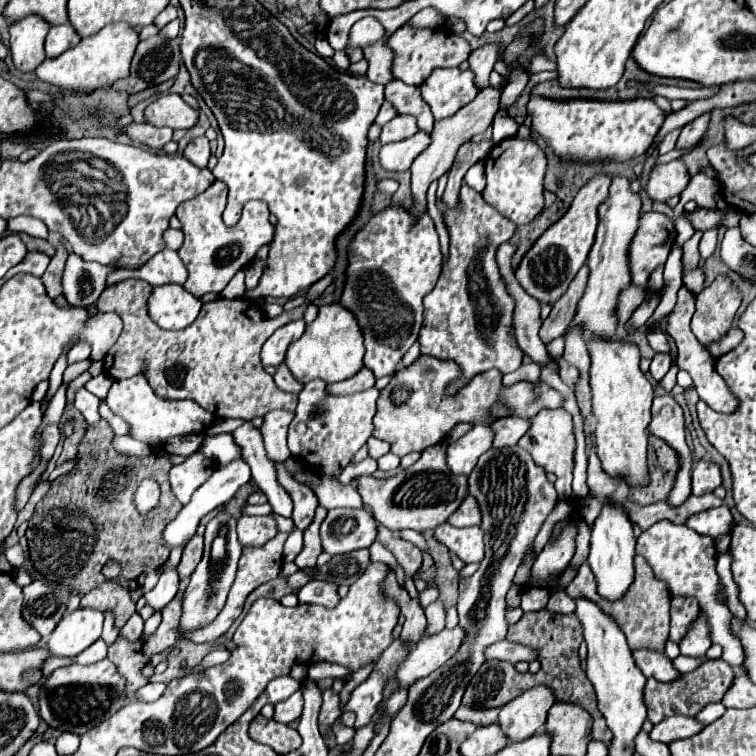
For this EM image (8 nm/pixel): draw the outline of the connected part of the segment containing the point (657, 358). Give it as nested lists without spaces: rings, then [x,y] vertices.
[[[661,352],[655,354],[653,360],[651,360],[651,368],[649,368],[651,376],[653,376],[655,380],[661,380],[661,378],[665,376],[665,372],[669,370],[669,364],[671,364],[671,356],[661,354]]]

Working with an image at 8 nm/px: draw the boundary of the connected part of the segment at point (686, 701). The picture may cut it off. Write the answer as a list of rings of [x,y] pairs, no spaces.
[[[703,660],[703,664],[687,674],[681,674],[679,680],[671,682],[657,682],[655,678],[647,678],[645,686],[645,706],[647,718],[657,724],[669,716],[695,716],[703,706],[709,702],[721,702],[723,694],[731,686],[735,670],[725,660]]]

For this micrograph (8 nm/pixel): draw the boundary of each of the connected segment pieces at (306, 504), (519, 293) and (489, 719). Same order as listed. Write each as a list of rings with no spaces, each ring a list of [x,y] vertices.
[[[275,464],[275,466],[277,466],[277,472],[279,472],[281,486],[291,494],[293,504],[295,504],[291,518],[293,518],[293,522],[299,530],[305,530],[313,520],[315,508],[319,506],[319,502],[315,500],[315,492],[309,486],[299,484],[293,476],[289,476],[281,464]]]
[[[501,244],[497,248],[497,264],[499,264],[499,272],[501,278],[507,286],[507,292],[511,294],[511,298],[515,300],[515,312],[513,312],[513,330],[515,330],[515,340],[519,344],[519,348],[533,360],[539,364],[547,364],[549,356],[545,350],[545,344],[539,340],[539,328],[541,328],[541,320],[539,320],[539,302],[529,296],[517,282],[513,268],[511,268],[511,256],[515,252],[515,244]]]
[[[461,706],[461,708],[455,712],[455,716],[457,716],[459,720],[463,720],[463,716],[465,716],[465,720],[471,722],[471,724],[475,724],[477,728],[495,724],[495,722],[497,722],[497,714],[499,714],[499,710],[471,710],[471,708],[467,710],[465,706]]]

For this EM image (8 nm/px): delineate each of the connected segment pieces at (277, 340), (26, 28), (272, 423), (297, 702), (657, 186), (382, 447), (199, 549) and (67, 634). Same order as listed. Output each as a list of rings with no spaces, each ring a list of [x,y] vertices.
[[[295,320],[275,330],[275,334],[269,336],[269,340],[263,344],[263,350],[261,350],[263,366],[279,366],[285,358],[289,344],[301,338],[303,332],[305,332],[305,320]]]
[[[27,16],[11,24],[9,50],[17,70],[35,72],[35,68],[45,60],[43,44],[49,28],[51,26],[39,16]]]
[[[271,410],[263,416],[263,426],[259,428],[265,444],[267,458],[273,462],[283,462],[291,456],[287,448],[287,428],[293,420],[293,412],[287,410]]]
[[[299,688],[295,694],[293,694],[293,704],[277,704],[275,706],[275,720],[277,722],[283,722],[283,724],[289,724],[293,720],[297,720],[301,716],[301,710],[303,710],[303,688]]]
[[[681,160],[667,162],[663,166],[653,168],[645,192],[655,202],[665,202],[671,196],[677,196],[689,184],[689,172]]]
[[[373,436],[367,440],[367,448],[368,455],[371,458],[375,458],[375,460],[377,460],[377,458],[381,458],[383,454],[387,454],[387,452],[389,452],[389,444],[383,440],[377,440],[377,438],[373,438]]]
[[[193,536],[185,546],[181,562],[177,566],[177,572],[179,572],[181,580],[189,578],[193,574],[193,570],[197,568],[199,560],[201,560],[201,554],[203,554],[203,536]]]
[[[79,608],[73,612],[65,612],[45,646],[51,656],[75,658],[101,636],[101,626],[103,612],[99,610]]]

